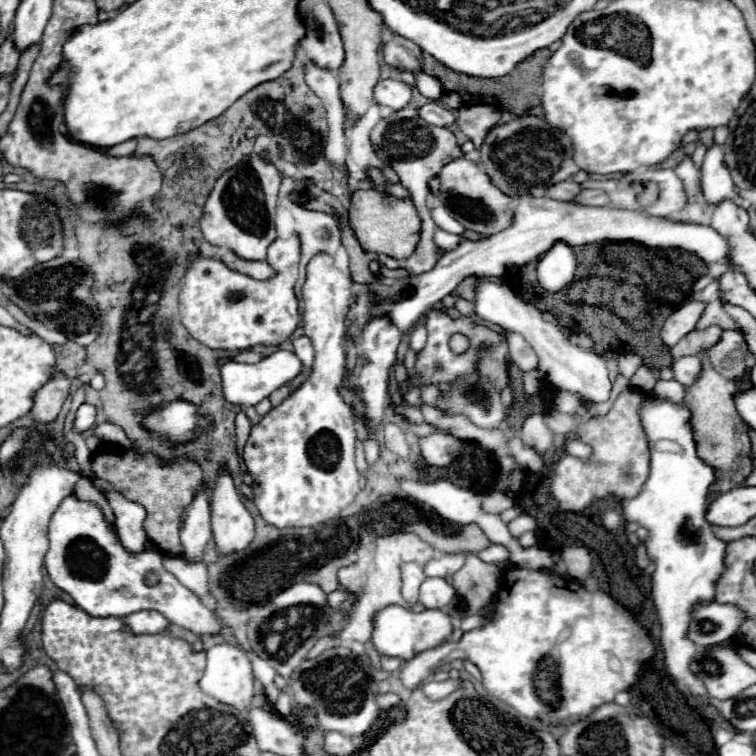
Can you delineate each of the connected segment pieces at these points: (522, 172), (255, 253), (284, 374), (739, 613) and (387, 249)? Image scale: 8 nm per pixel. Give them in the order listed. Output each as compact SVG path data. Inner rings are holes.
M520 116L490 130L480 148L480 162L492 184L506 196L516 198L526 192L542 196L546 188L570 180L580 170L572 160L572 152L572 142L562 130L552 128L538 116Z
M246 156L238 166L224 172L206 200L202 234L214 246L226 246L244 260L266 260L268 246L276 240L274 208L280 190L280 174L272 164L274 156Z
M278 350L266 358L262 358L256 364L238 364L238 362L226 362L224 366L220 366L220 376L222 376L222 392L224 398L232 404L240 404L242 408L254 406L258 402L262 402L264 398L268 398L274 390L278 390L280 386L288 384L294 376L298 376L298 372L302 370L302 362L296 358L294 352L284 352Z
M698 602L692 608L692 620L688 638L696 646L714 646L722 644L738 632L740 624L746 620L746 612L736 604L722 602Z
M378 190L352 192L348 208L348 224L364 252L386 254L398 260L406 260L414 252L420 238L420 218L416 214L412 200L390 198L390 202L386 202L386 198L382 198L382 192Z

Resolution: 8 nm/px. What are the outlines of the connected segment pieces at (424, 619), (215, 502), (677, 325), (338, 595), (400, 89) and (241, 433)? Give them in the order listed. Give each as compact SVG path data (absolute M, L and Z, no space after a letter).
M386 606L374 616L374 628L370 642L374 644L376 652L380 656L396 656L402 660L410 660L412 656L430 650L444 640L448 640L452 634L450 616L444 610L424 610L424 612L412 612L402 606Z
M220 472L212 500L212 534L218 556L242 552L254 540L254 520L234 488L232 476Z
M686 302L678 310L674 310L666 318L666 322L664 322L662 330L660 330L662 342L670 348L680 338L684 338L688 332L692 332L694 326L696 326L696 322L698 322L698 318L702 316L702 310L704 310L702 302Z
M334 590L334 592L328 594L328 604L330 604L332 608L346 610L346 606L354 606L354 604L356 604L356 598L350 598L350 594L346 594L346 592Z
M392 78L380 80L378 86L374 88L374 98L378 104L392 106L394 110L400 110L410 102L412 86L402 80L392 80Z
M238 412L236 414L236 446L238 446L238 454L242 454L242 446L246 444L246 438L248 438L248 434L250 434L250 428L252 428L252 424L250 424L250 420L248 420L248 416L244 414L244 412Z

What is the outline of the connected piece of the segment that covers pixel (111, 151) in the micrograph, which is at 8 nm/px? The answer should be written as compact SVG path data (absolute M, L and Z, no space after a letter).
M130 140L130 142L122 142L118 146L112 146L106 150L108 156L130 156L136 148L136 140Z

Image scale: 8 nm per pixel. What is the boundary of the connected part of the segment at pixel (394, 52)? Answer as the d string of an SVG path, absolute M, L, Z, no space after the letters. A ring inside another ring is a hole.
M394 34L386 44L384 44L384 60L392 68L404 68L408 72L420 68L422 60L422 50L414 46L414 42Z

